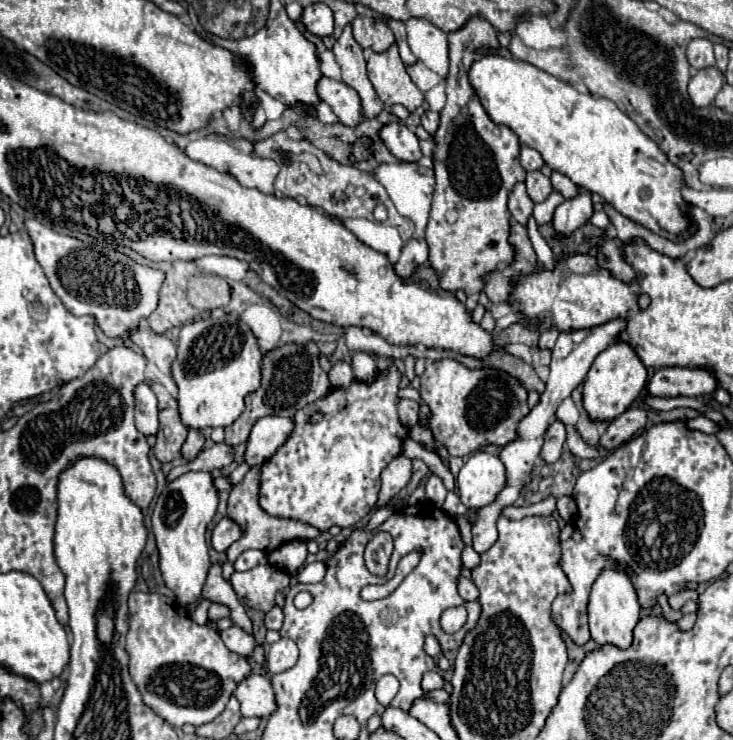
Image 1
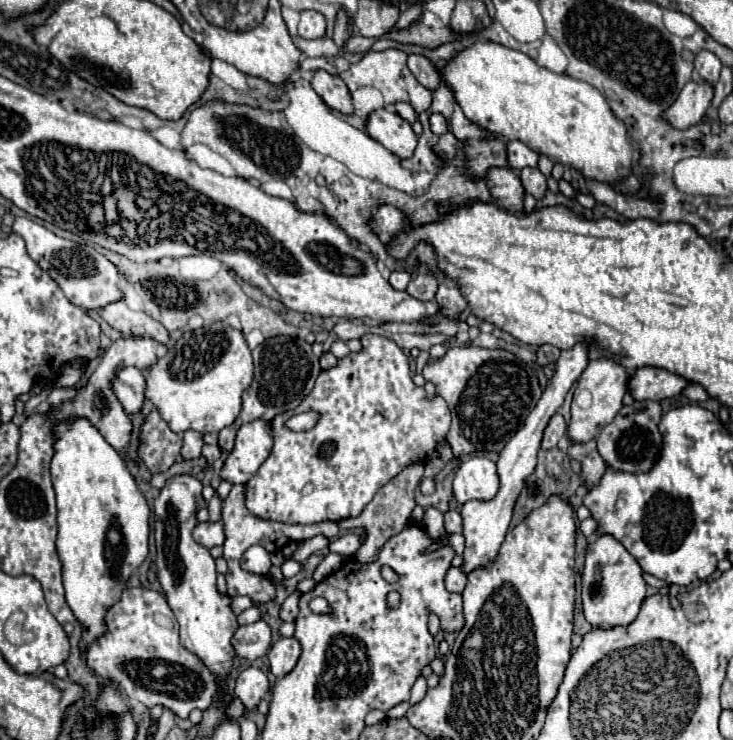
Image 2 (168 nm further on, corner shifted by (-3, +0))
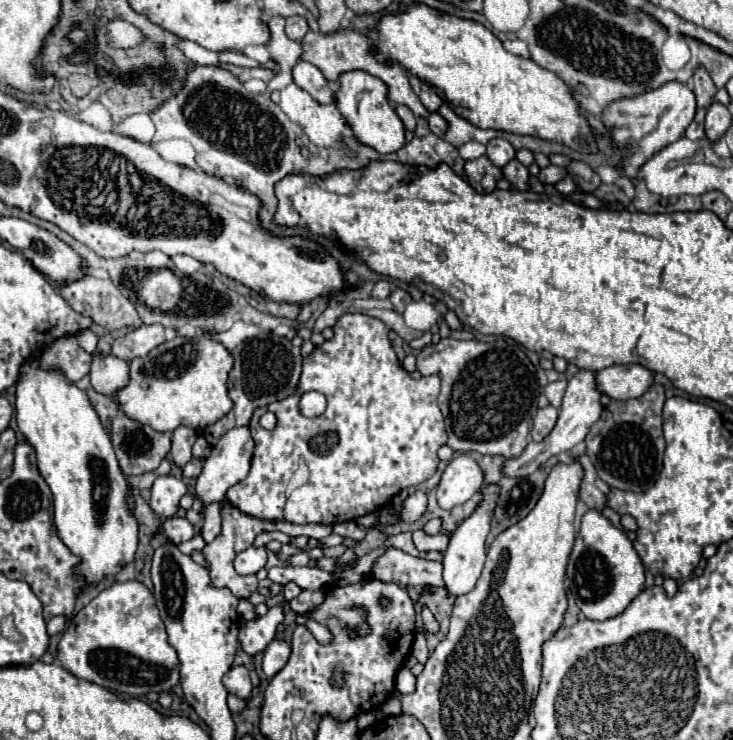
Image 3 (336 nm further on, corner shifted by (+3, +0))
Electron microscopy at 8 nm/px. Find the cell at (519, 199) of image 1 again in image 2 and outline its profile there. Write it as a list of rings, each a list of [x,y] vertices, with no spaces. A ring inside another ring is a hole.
[[[489,168],[485,174],[485,184],[493,200],[511,212],[523,210],[523,186],[519,172],[511,168]]]

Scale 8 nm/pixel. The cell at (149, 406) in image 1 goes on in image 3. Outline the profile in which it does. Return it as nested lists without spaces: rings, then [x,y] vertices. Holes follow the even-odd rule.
[[[93,356],[89,376],[99,394],[115,396],[129,384],[129,364],[125,360],[117,360],[115,356]]]

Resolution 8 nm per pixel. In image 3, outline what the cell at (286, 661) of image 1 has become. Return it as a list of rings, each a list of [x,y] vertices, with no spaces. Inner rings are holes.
[[[275,638],[269,642],[269,646],[263,652],[263,672],[267,678],[273,678],[289,660],[291,656],[291,644],[287,644],[283,638]]]

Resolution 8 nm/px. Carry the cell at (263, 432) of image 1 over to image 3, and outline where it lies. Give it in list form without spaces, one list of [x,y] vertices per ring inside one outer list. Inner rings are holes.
[[[231,428],[211,450],[211,454],[207,456],[205,464],[203,464],[203,470],[197,478],[197,496],[207,504],[211,502],[221,502],[225,498],[225,492],[241,482],[247,474],[249,474],[249,468],[251,468],[251,460],[253,460],[253,450],[255,450],[255,440],[251,438],[251,432],[249,428]]]

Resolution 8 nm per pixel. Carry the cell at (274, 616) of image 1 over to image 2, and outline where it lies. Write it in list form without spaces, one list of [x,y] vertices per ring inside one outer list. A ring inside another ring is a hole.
[[[295,590],[291,596],[287,596],[287,600],[281,606],[281,620],[283,622],[293,622],[295,620],[295,616],[299,614],[299,598],[301,598],[299,590]]]

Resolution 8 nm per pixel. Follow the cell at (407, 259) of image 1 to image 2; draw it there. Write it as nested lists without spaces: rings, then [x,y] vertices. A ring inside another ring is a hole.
[[[397,270],[397,272],[391,272],[389,276],[389,284],[395,288],[395,290],[405,290],[407,284],[409,284],[411,276],[405,272],[405,270]]]

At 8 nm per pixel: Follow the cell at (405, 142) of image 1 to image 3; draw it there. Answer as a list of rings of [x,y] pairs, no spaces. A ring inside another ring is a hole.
[[[353,70],[341,76],[339,80],[341,90],[335,94],[337,98],[337,108],[339,112],[349,120],[349,126],[353,128],[353,134],[357,136],[359,142],[363,142],[365,146],[375,148],[379,154],[391,154],[397,152],[405,146],[405,126],[401,124],[399,116],[395,114],[395,110],[391,108],[385,92],[385,84],[361,70]]]

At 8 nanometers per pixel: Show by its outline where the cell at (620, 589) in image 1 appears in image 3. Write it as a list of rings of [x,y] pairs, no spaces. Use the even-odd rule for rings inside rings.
[[[589,510],[581,518],[579,536],[567,566],[567,576],[575,604],[585,618],[595,622],[623,614],[631,600],[641,592],[645,582],[645,570],[631,540],[627,540],[627,536],[597,510]]]

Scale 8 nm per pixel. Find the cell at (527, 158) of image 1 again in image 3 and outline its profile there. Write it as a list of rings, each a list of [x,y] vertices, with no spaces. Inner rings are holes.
[[[493,138],[487,142],[487,156],[493,164],[503,168],[515,158],[515,148],[503,138]]]

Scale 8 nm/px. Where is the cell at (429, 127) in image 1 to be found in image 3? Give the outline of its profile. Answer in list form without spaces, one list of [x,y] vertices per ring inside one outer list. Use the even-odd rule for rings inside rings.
[[[437,112],[429,114],[427,122],[429,122],[429,128],[431,128],[431,132],[433,132],[435,136],[443,136],[443,134],[445,134],[447,122],[445,122],[445,118],[441,118],[441,114],[437,114]]]

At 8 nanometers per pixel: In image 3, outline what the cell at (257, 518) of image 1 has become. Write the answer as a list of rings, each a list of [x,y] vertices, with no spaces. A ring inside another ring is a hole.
[[[227,498],[223,500],[223,508],[221,508],[221,518],[223,518],[223,530],[221,534],[203,548],[203,556],[207,558],[207,562],[211,564],[211,570],[209,570],[209,576],[211,576],[211,584],[217,586],[217,588],[229,588],[233,592],[235,598],[249,598],[255,590],[257,590],[257,578],[245,578],[245,576],[239,576],[233,568],[233,560],[235,560],[235,554],[249,548],[253,544],[253,540],[263,534],[263,532],[271,532],[271,530],[281,530],[289,536],[309,536],[309,538],[325,538],[333,532],[333,526],[327,526],[327,524],[305,524],[305,526],[297,526],[297,524],[289,524],[289,522],[267,522],[267,520],[257,520],[253,516],[247,516],[243,514],[241,510],[237,510]]]

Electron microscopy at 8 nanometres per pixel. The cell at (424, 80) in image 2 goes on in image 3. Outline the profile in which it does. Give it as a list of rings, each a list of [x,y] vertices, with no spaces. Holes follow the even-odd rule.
[[[409,74],[409,82],[411,82],[413,92],[421,98],[423,106],[425,106],[429,112],[437,112],[437,108],[443,104],[443,100],[441,100],[441,96],[437,94],[437,90],[435,90],[431,84],[419,80],[417,76],[411,76],[411,74]]]

